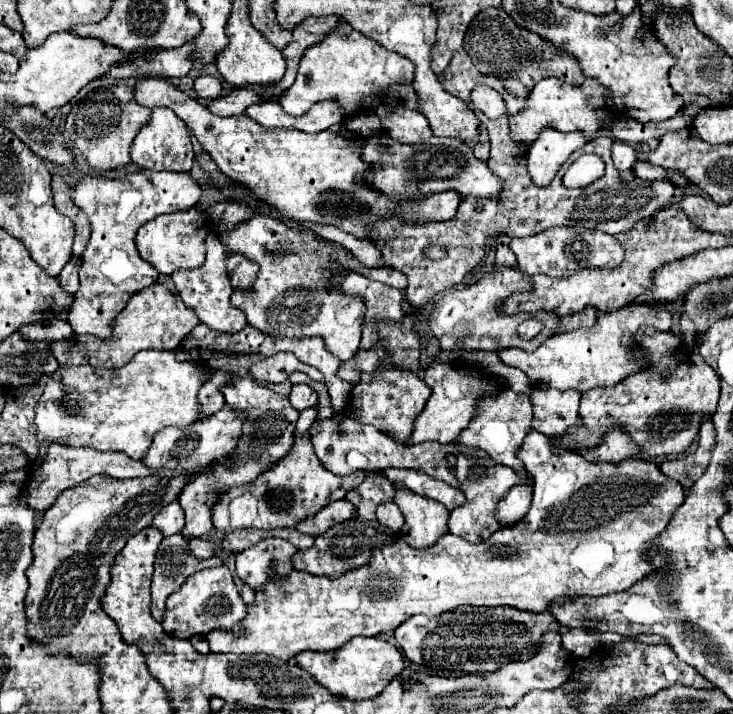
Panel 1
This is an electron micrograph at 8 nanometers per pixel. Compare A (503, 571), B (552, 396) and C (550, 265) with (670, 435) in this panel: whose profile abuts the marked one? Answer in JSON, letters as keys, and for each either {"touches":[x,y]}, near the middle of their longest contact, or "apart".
{"A":{"touches":[560,446]},"B":{"touches":[577,426]},"C":"apart"}

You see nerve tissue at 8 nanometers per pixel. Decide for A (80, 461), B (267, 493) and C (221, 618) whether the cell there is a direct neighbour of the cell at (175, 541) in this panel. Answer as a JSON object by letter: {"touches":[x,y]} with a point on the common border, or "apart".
{"A":"apart","B":"apart","C":{"touches":[182,584]}}

